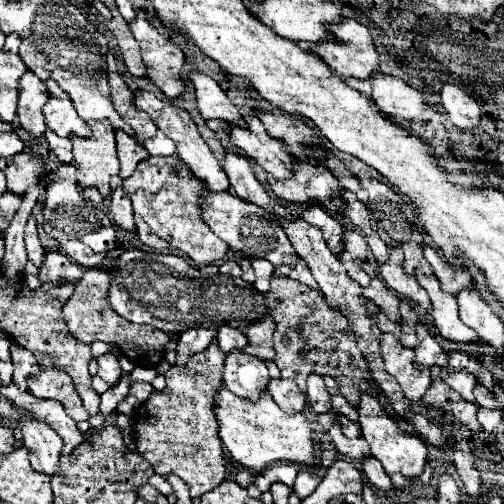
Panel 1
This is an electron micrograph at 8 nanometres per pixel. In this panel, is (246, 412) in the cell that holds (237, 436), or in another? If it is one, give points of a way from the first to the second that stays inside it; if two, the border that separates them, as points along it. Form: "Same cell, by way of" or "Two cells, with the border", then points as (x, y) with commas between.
Same cell, by way of (242, 427)

